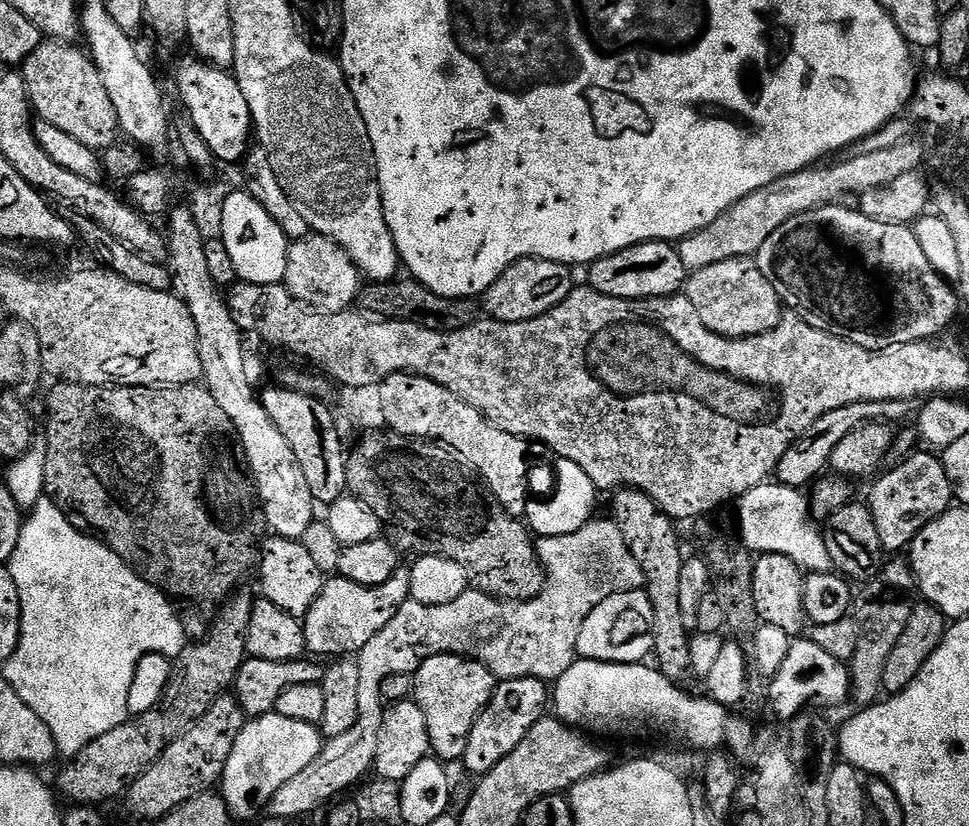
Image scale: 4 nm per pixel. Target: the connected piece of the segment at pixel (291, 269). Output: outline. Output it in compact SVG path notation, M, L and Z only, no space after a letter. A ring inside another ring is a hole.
M309 234L291 241L286 258L283 284L309 308L322 312L342 312L357 303L362 287L362 277L354 262L330 238Z

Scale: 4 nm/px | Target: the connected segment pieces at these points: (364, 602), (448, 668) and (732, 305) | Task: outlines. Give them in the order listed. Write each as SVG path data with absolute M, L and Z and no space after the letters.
M404 566L397 568L396 573L390 578L390 582L386 582L382 586L358 586L358 582L350 582L349 580L339 578L325 579L318 598L314 598L314 606L310 606L308 613L302 617L305 649L316 658L324 658L320 656L332 656L328 658L336 658L341 654L351 653L348 651L352 647L354 647L353 649L357 647L356 620L360 620L360 637L358 640L363 645L366 642L370 642L370 638L374 638L374 634L378 634L378 630L382 630L382 626L386 626L386 622L390 622L390 618L394 618L394 614L398 614L400 607L409 599L410 571Z
M431 656L420 664L412 676L411 699L426 718L431 755L435 759L463 761L470 730L474 730L474 722L478 722L482 710L490 702L497 683L489 668L464 656Z
M746 256L714 262L714 266L691 273L686 281L686 295L694 302L694 310L698 310L698 318L702 318L706 330L731 340L766 334L777 328L782 319L780 296L766 282L766 274L758 270L755 259Z

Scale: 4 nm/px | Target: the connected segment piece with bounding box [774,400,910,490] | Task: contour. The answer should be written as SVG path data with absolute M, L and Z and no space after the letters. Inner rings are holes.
M879 400L862 404L847 404L838 410L830 410L830 414L822 414L822 418L818 418L818 422L814 422L814 426L810 426L810 430L803 432L792 443L790 450L786 450L786 454L782 454L782 462L774 473L775 479L779 483L797 490L807 489L809 485L825 475L826 469L832 463L834 446L838 446L838 442L842 442L842 438L846 438L846 434L850 434L863 424L904 420L908 416L908 408L910 408L910 404L907 400Z

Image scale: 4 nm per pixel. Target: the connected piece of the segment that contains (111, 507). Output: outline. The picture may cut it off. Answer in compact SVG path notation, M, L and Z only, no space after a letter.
M56 382L56 383L53 383L53 384L52 384L52 385L51 385L51 386L52 386L52 387L53 387L53 388L52 388L52 389L50 389L50 390L49 390L49 392L48 392L48 425L46 425L46 426L45 426L45 428L44 428L44 425L43 425L43 428L42 428L42 443L43 443L43 445L44 445L44 449L45 449L45 450L46 450L46 482L45 482L45 483L44 483L44 490L45 490L45 493L47 493L47 495L48 495L48 496L49 496L49 497L50 497L50 499L51 499L51 500L52 500L52 501L54 501L54 502L55 502L55 503L56 503L56 504L57 504L57 505L58 505L58 506L59 506L59 508L60 508L60 509L61 509L61 510L62 510L62 511L63 511L63 512L65 512L65 513L66 513L66 515L67 515L67 516L69 516L69 517L70 517L70 518L71 518L71 519L72 519L72 520L73 520L73 521L76 521L76 522L81 522L81 521L80 521L80 520L84 520L84 524L85 524L85 525L84 525L84 524L83 524L83 527L84 527L84 528L85 528L85 529L87 529L87 531L88 531L88 532L89 532L89 533L92 533L92 534L95 534L95 535L96 535L96 536L97 536L97 537L99 537L99 539L101 539L101 540L103 540L103 541L104 541L104 545L106 545L106 547L108 547L108 548L109 548L109 549L110 549L110 550L114 550L114 554L118 554L118 558L122 558L122 559L123 559L123 560L124 560L124 561L125 561L125 562L126 562L126 563L128 563L128 564L129 564L129 566L131 566L131 567L132 567L132 569L134 569L134 570L135 570L135 572L137 572L137 573L138 573L138 574L139 574L139 576L140 576L140 577L141 577L141 578L143 578L143 579L144 579L144 580L149 580L149 581L150 581L150 582L151 582L151 583L152 583L152 584L155 584L155 585L156 585L156 587L157 587L157 588L159 588L159 589L160 589L160 591L161 591L161 592L163 592L163 593L165 593L165 594L167 594L167 595L168 595L168 596L169 596L169 597L172 597L172 598L177 598L177 597L176 597L176 596L181 596L181 598L182 598L182 599L184 599L184 602L192 602L192 601L188 601L188 600L216 600L216 601L215 601L215 602L223 602L223 601L225 601L225 600L227 600L227 599L228 599L228 597L229 597L229 596L231 596L231 595L232 595L232 593L233 593L233 592L235 592L235 591L237 591L237 589L239 589L239 588L240 588L240 587L241 587L241 584L240 584L240 579L242 579L242 578L243 578L243 576L244 576L244 575L246 575L246 574L247 574L247 572L248 572L248 571L250 571L250 570L251 570L251 568L252 568L252 571L253 571L253 568L254 568L254 565L255 565L255 564L256 564L256 563L257 563L257 560L258 560L258 549L259 549L259 547L260 547L260 545L261 545L261 543L262 543L262 541L263 541L263 540L264 540L264 539L265 539L265 536L266 536L266 521L265 521L265 519L264 519L264 506L263 506L263 504L261 504L261 503L260 503L260 495L258 495L258 494L257 494L257 492L256 492L256 485L255 485L255 484L253 484L253 483L252 483L252 477L251 477L251 475L249 475L249 473L248 473L248 472L247 472L247 471L245 471L245 469L244 469L244 468L243 468L243 467L242 467L242 465L243 465L243 464L244 464L244 463L245 463L245 459L244 459L244 452L243 452L243 450L241 450L241 449L240 449L240 446L239 446L239 443L240 443L240 439L239 439L239 438L238 438L238 434L237 434L237 433L236 433L236 431L235 431L235 430L234 430L234 422L230 422L230 418L226 418L226 414L225 414L225 413L224 413L224 412L223 412L223 411L222 411L222 406L218 406L218 402L214 402L214 394L210 394L210 390L209 390L209 389L208 389L208 388L205 388L205 387L204 387L204 385L203 385L203 383L200 383L200 382L197 382L197 383L195 383L195 384L174 384L174 385L171 385L171 386L157 386L157 387L155 387L155 388L118 388L118 387L115 387L115 386L109 386L109 387L106 387L106 388L103 388L103 387L102 387L102 386L90 386L90 385L89 385L89 384L70 384L70 383L67 383L67 382Z

